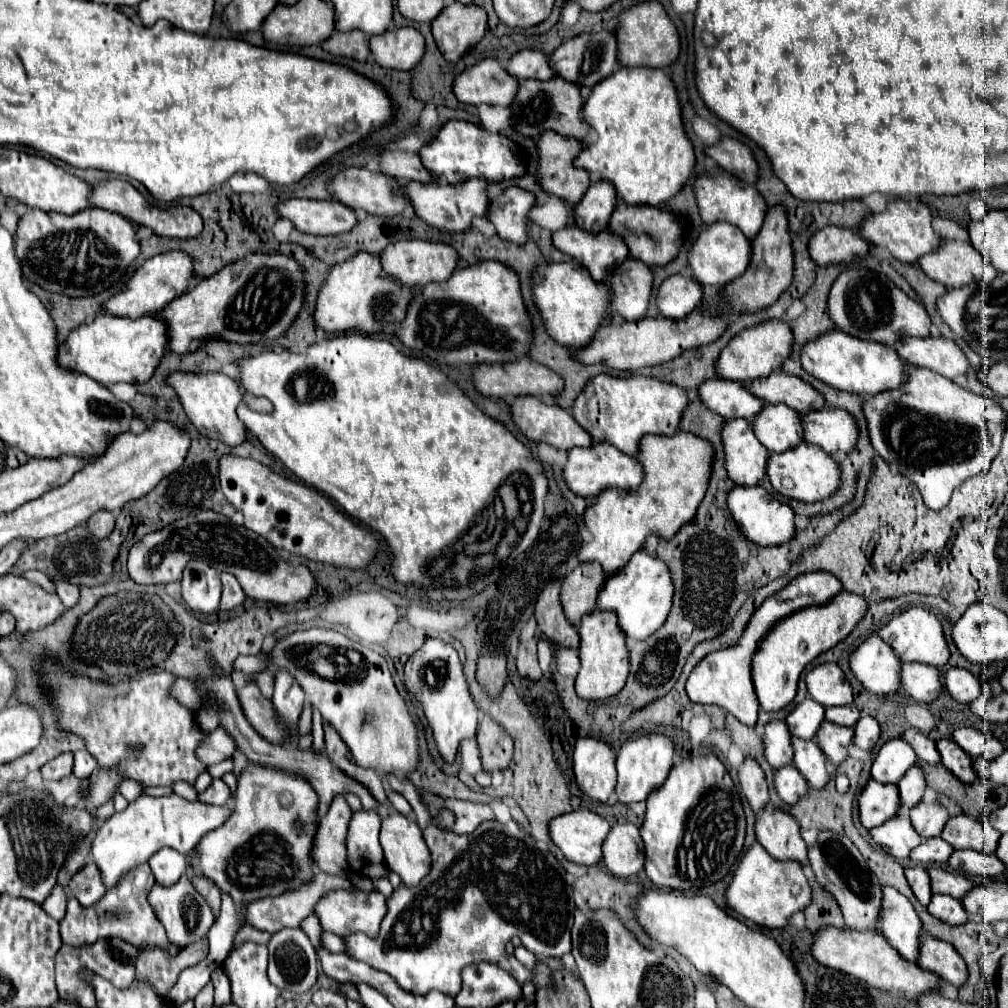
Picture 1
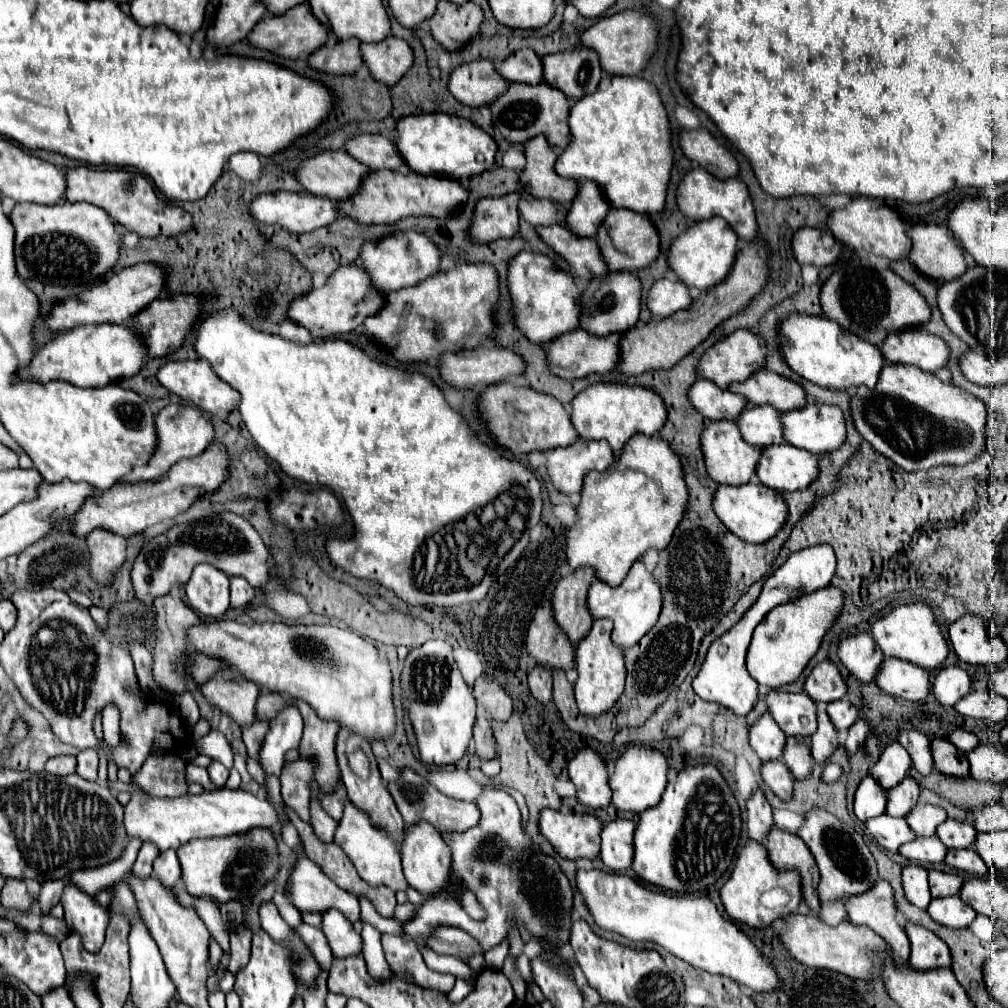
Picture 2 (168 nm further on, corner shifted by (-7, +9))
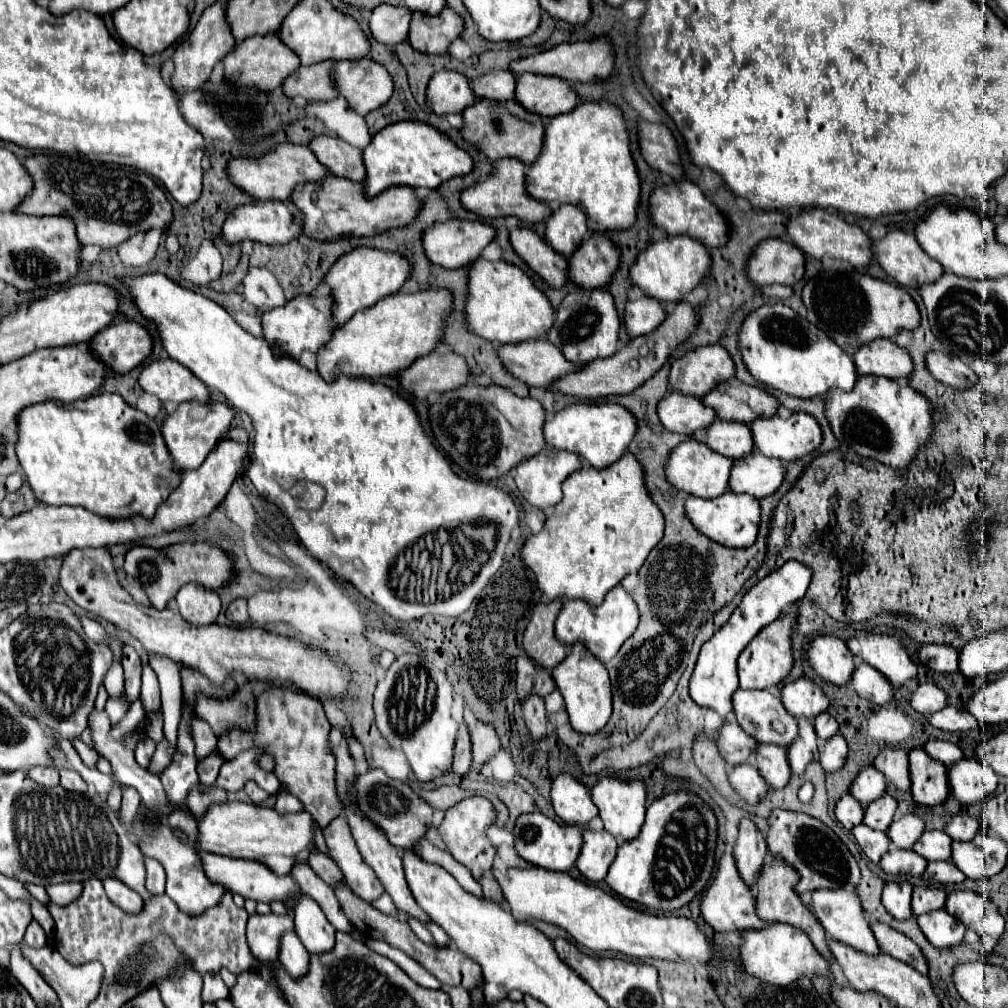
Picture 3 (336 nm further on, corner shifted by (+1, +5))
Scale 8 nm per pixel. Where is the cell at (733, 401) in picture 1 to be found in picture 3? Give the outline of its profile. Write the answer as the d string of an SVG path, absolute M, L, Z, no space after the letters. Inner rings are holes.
M669 392L657 404L657 416L669 432L691 436L699 428L707 428L715 420L711 412L699 398L683 396L679 392Z

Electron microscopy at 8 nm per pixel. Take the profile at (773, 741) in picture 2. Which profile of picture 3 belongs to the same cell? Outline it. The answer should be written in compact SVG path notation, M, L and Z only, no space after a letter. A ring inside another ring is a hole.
M725 720L719 728L719 736L717 736L717 750L719 756L729 764L729 766L737 766L743 762L751 760L751 752L757 748L757 742L747 736L739 724L735 724L735 720Z

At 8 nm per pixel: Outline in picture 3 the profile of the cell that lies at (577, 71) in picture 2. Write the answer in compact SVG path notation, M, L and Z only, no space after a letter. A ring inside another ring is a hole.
M521 74L515 82L515 102L519 102L527 112L541 118L567 114L577 104L577 94L571 90L569 82L561 78Z

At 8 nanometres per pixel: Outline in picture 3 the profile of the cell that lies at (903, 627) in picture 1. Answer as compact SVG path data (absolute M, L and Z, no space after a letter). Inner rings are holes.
M863 632L847 640L847 648L853 656L863 658L863 662L877 668L895 688L915 678L919 664L909 656L901 640L885 634Z

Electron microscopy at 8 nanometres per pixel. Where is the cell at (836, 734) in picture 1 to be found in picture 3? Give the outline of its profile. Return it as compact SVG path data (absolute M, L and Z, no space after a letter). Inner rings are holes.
M807 718L797 720L799 736L787 748L787 760L793 776L801 776L807 764L813 760L813 752L817 750L817 734L813 732L813 724Z

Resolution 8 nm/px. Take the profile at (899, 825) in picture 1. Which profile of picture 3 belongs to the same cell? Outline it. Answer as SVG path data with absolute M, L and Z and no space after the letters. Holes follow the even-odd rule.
M859 824L859 826L855 826L853 830L853 836L855 836L855 840L857 840L857 844L861 846L861 850L863 850L863 854L871 860L871 862L879 862L881 860L881 856L889 850L889 838L887 838L887 834L885 832L877 832L877 830L873 830L873 828L867 828L865 824Z

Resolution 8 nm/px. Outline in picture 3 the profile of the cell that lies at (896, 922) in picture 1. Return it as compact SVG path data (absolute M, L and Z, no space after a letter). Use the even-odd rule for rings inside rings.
M837 888L837 890L817 890L817 892L811 892L811 912L815 914L815 918L819 920L819 924L825 928L825 932L859 950L859 952L865 952L865 954L879 954L879 946L877 946L877 940L875 936L871 934L871 928L867 924L867 920L863 918L863 908L861 908L861 902L857 898L857 894L853 890L843 890L843 888Z

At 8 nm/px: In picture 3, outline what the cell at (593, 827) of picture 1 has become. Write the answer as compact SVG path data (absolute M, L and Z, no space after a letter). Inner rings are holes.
M529 812L525 816L519 816L515 820L513 834L515 834L515 852L519 854L519 858L551 872L567 872L569 868L573 868L583 844L581 832L575 826L557 824L555 820L543 816L541 812Z

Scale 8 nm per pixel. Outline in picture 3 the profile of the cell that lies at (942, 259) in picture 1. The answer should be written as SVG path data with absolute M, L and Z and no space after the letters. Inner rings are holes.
M893 230L883 240L877 240L873 244L873 260L903 288L929 284L943 274L941 264L925 256L915 236L903 230Z

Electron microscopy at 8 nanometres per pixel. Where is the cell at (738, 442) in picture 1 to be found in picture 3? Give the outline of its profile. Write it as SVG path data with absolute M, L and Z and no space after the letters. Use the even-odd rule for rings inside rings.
M687 440L669 454L669 460L665 464L665 478L679 492L687 492L687 494L693 494L699 498L717 498L723 492L727 492L731 464L733 464L733 460L729 460L717 452L709 452L709 448L705 444Z

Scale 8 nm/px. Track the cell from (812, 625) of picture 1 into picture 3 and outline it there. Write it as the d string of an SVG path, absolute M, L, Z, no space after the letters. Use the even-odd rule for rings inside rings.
M789 614L789 616L781 616L775 622L771 622L769 626L765 626L765 630L761 630L761 634L757 634L747 648L741 652L739 656L739 686L743 690L765 690L773 684L779 684L793 668L793 654L791 654L791 628L795 624L797 614Z

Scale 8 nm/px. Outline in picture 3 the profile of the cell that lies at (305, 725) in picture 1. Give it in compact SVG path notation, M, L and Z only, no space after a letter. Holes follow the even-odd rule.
M267 690L257 696L257 732L241 732L239 728L233 728L219 738L217 750L227 760L233 760L239 752L249 748L261 748L271 754L275 760L273 774L279 778L281 786L297 796L303 810L325 828L343 810L335 788L335 758L329 752L327 742L329 730L331 724L315 698L285 690Z

